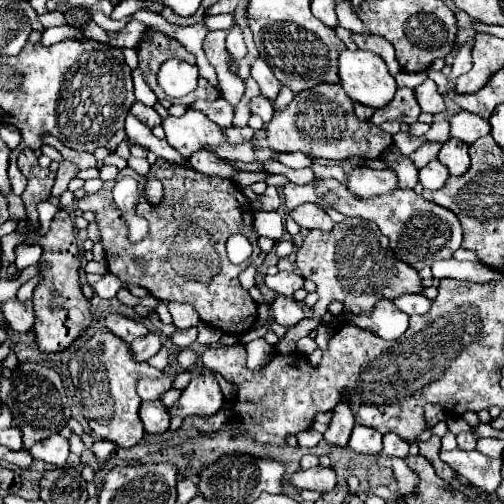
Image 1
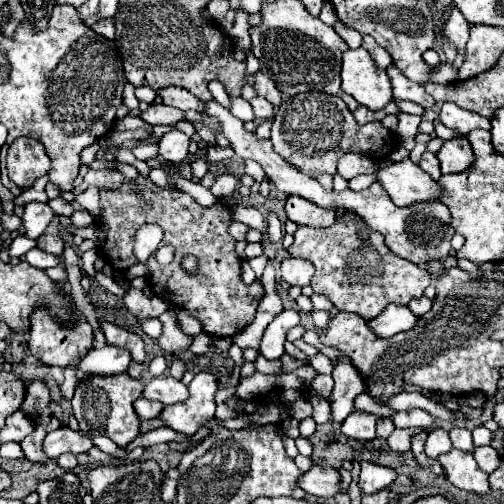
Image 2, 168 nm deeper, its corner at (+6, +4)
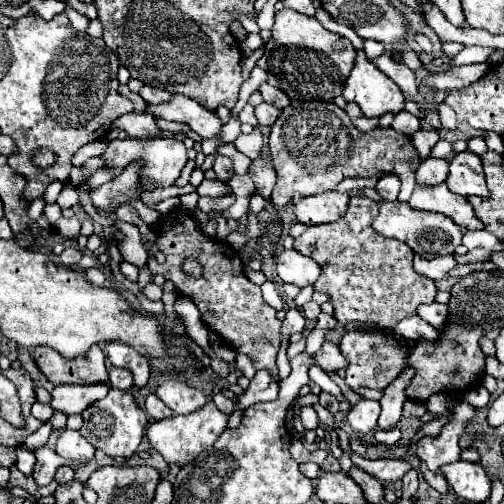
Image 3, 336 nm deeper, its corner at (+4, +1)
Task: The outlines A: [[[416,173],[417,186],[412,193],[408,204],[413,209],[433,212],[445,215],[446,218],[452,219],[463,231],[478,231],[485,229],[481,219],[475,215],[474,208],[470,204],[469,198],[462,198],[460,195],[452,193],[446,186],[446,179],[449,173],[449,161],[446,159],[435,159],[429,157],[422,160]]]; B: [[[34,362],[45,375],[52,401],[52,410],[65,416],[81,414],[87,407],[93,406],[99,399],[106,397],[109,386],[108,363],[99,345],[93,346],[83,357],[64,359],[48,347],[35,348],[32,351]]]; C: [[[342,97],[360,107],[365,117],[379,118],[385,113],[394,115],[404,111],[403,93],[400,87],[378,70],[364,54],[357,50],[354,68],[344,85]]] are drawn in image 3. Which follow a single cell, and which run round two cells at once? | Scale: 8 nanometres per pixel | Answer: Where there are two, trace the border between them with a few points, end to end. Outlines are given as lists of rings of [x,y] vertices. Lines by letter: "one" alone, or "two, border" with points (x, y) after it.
A: two, border (444, 183), (439, 182), (433, 186), (417, 186)
B: two, border (108, 384), (96, 382), (91, 385), (62, 384), (50, 387)
C: one

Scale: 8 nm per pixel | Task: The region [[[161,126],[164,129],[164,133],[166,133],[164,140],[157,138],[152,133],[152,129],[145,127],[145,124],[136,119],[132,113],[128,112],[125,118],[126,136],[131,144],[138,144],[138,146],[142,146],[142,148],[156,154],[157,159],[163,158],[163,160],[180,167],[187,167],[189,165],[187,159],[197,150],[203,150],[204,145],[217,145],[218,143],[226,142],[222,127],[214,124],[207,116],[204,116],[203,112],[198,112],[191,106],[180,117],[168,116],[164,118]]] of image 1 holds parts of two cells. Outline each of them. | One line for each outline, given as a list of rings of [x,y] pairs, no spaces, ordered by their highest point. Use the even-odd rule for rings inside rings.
[[[191,106],[180,117],[164,118],[161,126],[166,133],[165,139],[168,144],[187,159],[197,150],[203,150],[204,145],[226,142],[222,127]]]
[[[130,112],[125,118],[125,131],[131,144],[138,144],[138,146],[142,146],[142,148],[156,154],[157,159],[163,158],[163,160],[180,167],[189,165],[187,158],[182,157],[178,151],[174,150],[166,139],[157,138],[152,133],[152,129],[145,127],[145,124],[142,124]]]

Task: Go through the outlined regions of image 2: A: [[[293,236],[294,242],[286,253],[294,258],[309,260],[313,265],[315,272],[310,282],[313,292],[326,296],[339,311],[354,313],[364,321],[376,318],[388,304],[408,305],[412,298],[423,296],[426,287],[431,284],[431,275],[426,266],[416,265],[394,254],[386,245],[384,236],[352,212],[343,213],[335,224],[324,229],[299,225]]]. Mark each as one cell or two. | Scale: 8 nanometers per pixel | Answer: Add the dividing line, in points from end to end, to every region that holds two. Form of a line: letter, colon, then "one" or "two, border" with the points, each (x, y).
A: one

